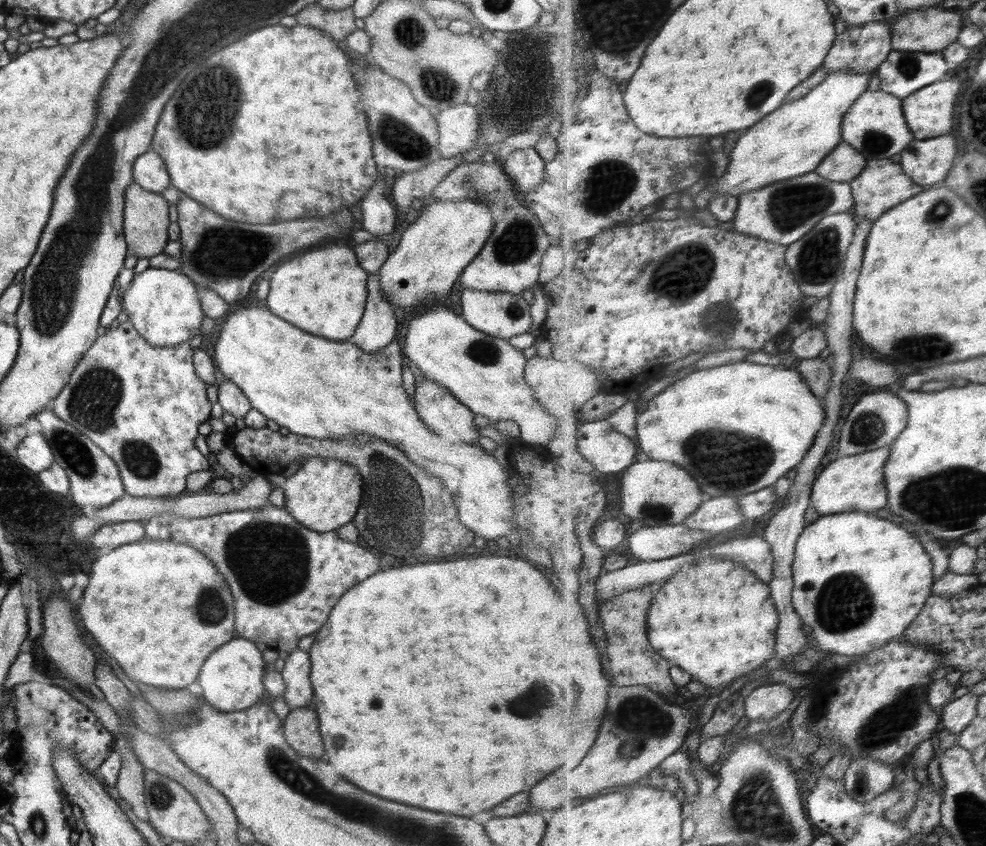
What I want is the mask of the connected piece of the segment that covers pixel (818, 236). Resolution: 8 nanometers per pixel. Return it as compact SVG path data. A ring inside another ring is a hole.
M853 211L840 212L824 218L802 240L789 245L788 264L806 295L817 296L820 299L831 296L834 287L844 276L847 256L858 227L859 221Z

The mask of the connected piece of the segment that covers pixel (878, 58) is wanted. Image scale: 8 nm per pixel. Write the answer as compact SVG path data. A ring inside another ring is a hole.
M890 21L868 22L860 26L848 26L837 37L825 67L832 71L848 69L852 74L874 74L888 60L894 44L893 24Z

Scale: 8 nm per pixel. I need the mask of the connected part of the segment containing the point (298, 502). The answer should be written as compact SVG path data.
M312 456L302 462L302 466L296 473L286 477L286 483L281 488L285 494L284 509L290 513L300 524L318 533L332 532L347 524L355 517L358 507L362 502L363 478L358 474L357 468L342 462L337 458L318 458Z

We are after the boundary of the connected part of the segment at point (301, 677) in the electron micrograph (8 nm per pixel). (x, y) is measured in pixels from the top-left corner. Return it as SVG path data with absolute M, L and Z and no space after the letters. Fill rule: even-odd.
M297 648L290 652L284 661L285 665L281 672L285 682L282 699L284 698L291 710L306 706L314 698L314 690L310 684L308 651Z

